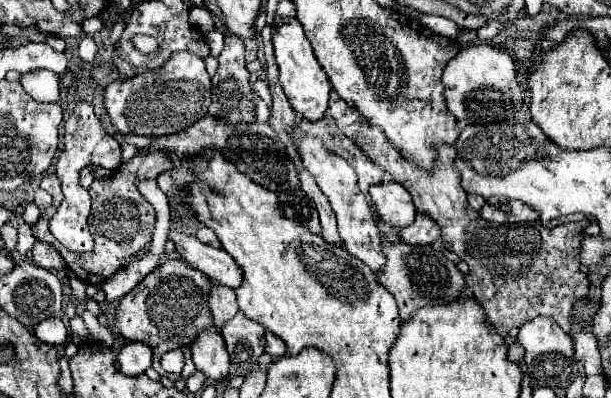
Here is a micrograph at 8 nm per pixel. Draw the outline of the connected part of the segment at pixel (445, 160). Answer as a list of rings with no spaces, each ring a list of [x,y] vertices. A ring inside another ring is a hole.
[[[334,89],[330,91],[328,111],[346,137],[356,141],[356,145],[376,165],[390,173],[396,183],[404,185],[404,189],[414,197],[416,211],[428,213],[438,221],[448,249],[468,263],[470,273],[466,275],[466,283],[500,335],[508,335],[510,329],[522,327],[526,321],[540,315],[554,319],[562,327],[574,325],[574,305],[576,301],[586,299],[590,287],[588,277],[580,271],[580,225],[584,225],[584,221],[562,223],[554,229],[546,229],[538,221],[524,225],[492,225],[466,203],[466,193],[460,187],[460,173],[452,165],[456,155],[454,147],[438,147],[434,171],[424,173],[424,169],[402,161],[404,157],[386,141],[384,133],[368,125],[368,121],[346,105]]]

